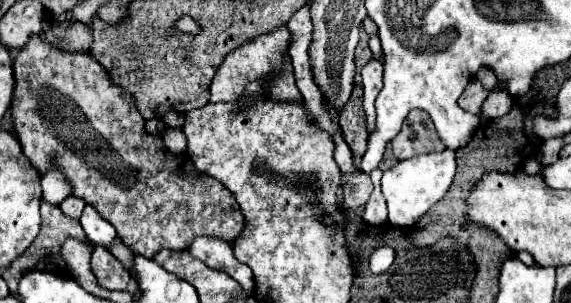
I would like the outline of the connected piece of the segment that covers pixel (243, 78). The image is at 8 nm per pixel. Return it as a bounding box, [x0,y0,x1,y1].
[210,27,302,101]

